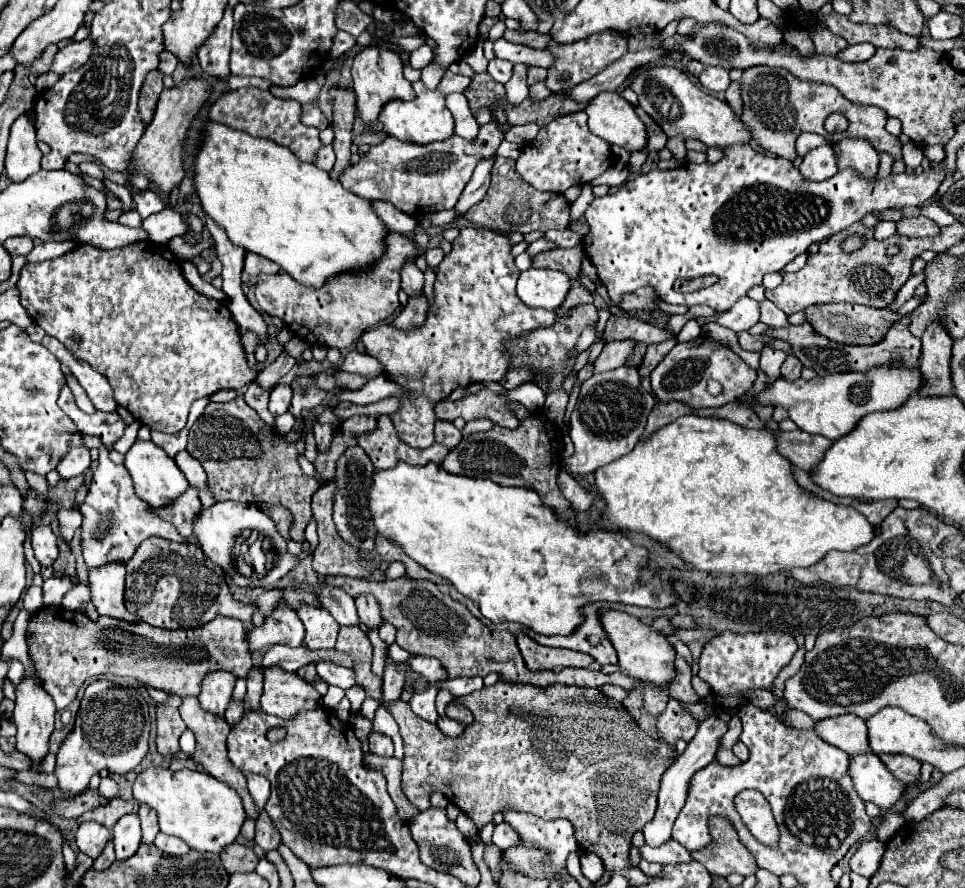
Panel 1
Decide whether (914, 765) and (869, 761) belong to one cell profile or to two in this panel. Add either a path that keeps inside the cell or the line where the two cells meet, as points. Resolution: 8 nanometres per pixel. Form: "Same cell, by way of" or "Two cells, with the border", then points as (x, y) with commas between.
Two cells, with the border (879, 755), (881, 762), (885, 764), (889, 772), (900, 783), (905, 785)

